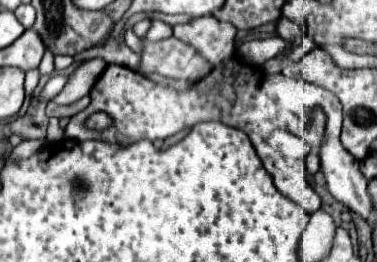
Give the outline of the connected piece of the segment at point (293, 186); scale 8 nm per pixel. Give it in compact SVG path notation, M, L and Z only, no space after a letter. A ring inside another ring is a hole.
M233 56L229 62L223 62L217 66L217 70L211 70L201 82L191 84L187 90L175 90L169 86L163 86L159 82L151 82L141 74L135 74L133 70L117 64L107 64L105 72L97 78L89 92L91 104L75 114L71 122L65 128L65 136L73 140L107 140L118 144L133 144L137 140L157 140L173 136L185 128L193 128L199 122L217 120L227 126L243 130L249 140L253 142L265 170L273 176L273 182L277 190L297 202L303 210L315 212L321 208L319 194L311 188L311 184L305 178L305 164L299 162L295 166L289 166L281 152L269 146L269 134L279 128L277 120L277 106L275 102L261 92L261 70L255 66L245 66L237 56ZM95 112L105 112L111 116L113 124L105 130L89 130L85 126L87 118Z

